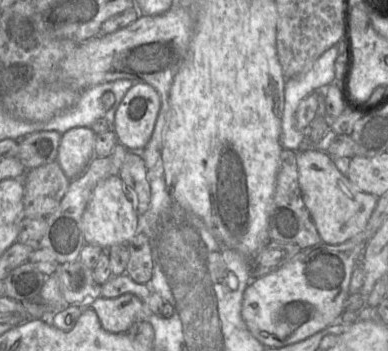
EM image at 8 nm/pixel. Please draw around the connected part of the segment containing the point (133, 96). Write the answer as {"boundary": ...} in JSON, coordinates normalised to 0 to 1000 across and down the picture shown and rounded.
{"boundary":[[[374,234],[343,242],[296,325],[291,370],[330,430],[361,436],[381,410],[412,313],[405,259]]]}

